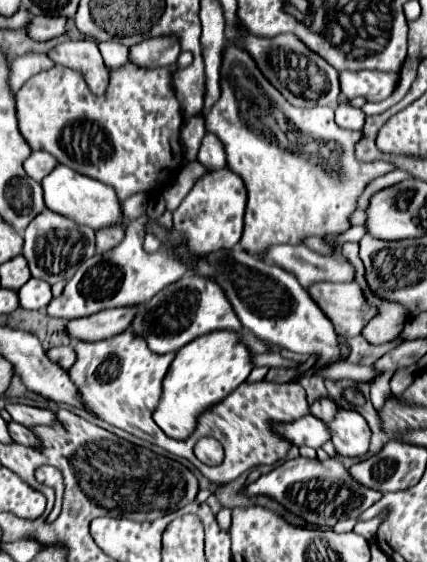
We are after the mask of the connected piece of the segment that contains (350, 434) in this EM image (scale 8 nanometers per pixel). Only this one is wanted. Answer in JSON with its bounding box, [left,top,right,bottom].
[329,409,371,457]

